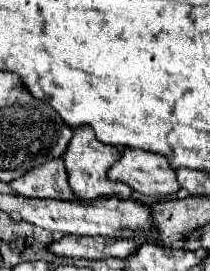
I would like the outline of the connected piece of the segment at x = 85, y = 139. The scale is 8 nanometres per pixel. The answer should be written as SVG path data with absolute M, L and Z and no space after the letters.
M78 127L74 131L74 137L68 143L68 149L64 153L66 161L66 173L68 173L68 183L70 189L78 199L98 199L98 197L120 197L120 199L130 199L132 189L124 183L114 183L106 177L106 171L110 165L120 157L120 151L112 145L104 145L94 137L94 131L90 127Z

